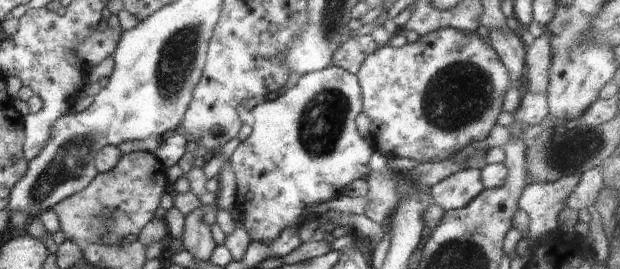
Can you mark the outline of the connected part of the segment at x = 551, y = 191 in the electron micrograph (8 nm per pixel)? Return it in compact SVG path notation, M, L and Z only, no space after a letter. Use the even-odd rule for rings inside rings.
M572 174L554 182L529 183L524 188L518 207L528 214L530 241L537 242L544 234L556 233L558 214L566 206L566 198L578 186L580 178L581 174Z

